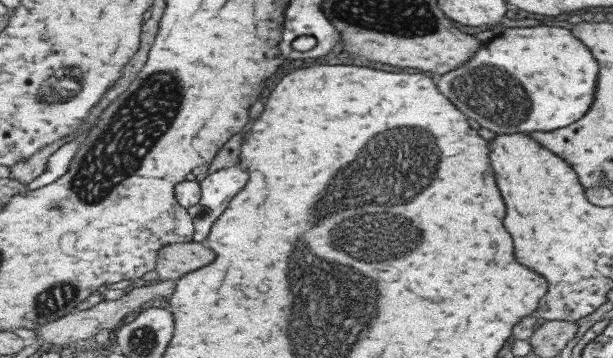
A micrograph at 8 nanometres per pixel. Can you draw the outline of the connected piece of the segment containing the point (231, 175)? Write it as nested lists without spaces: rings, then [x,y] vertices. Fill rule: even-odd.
[[[241,166],[223,167],[201,182],[201,200],[188,209],[195,223],[195,242],[206,242],[215,220],[227,210],[229,202],[245,188],[249,182],[249,172]]]

